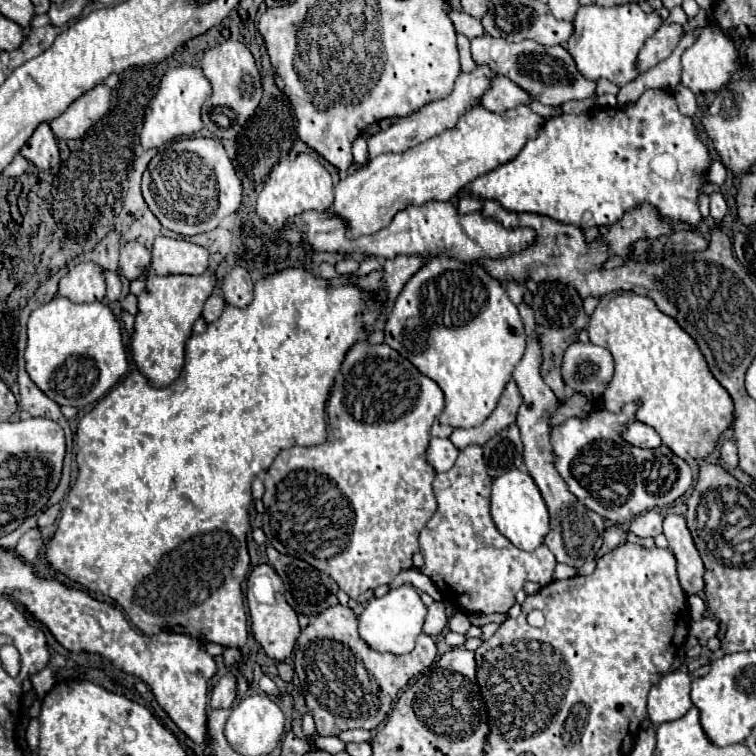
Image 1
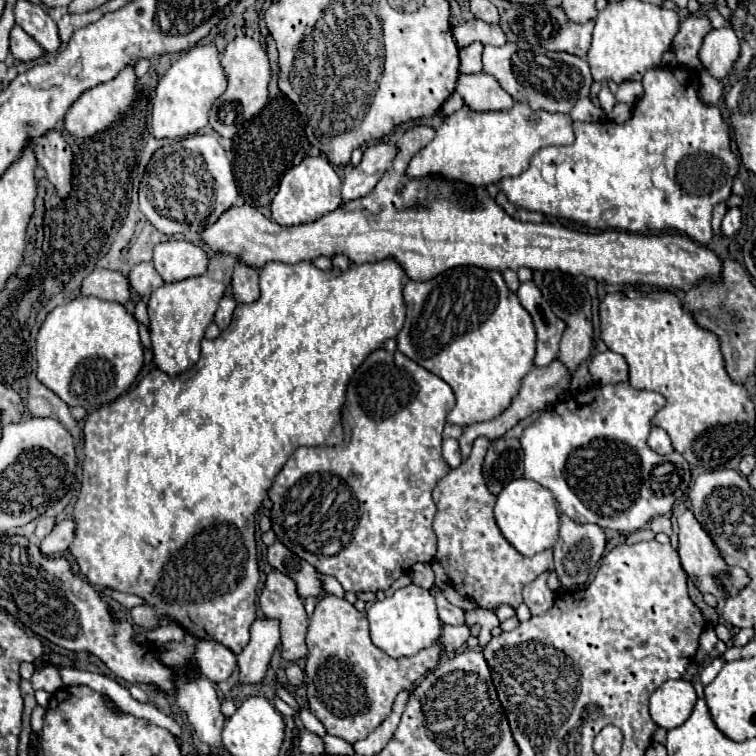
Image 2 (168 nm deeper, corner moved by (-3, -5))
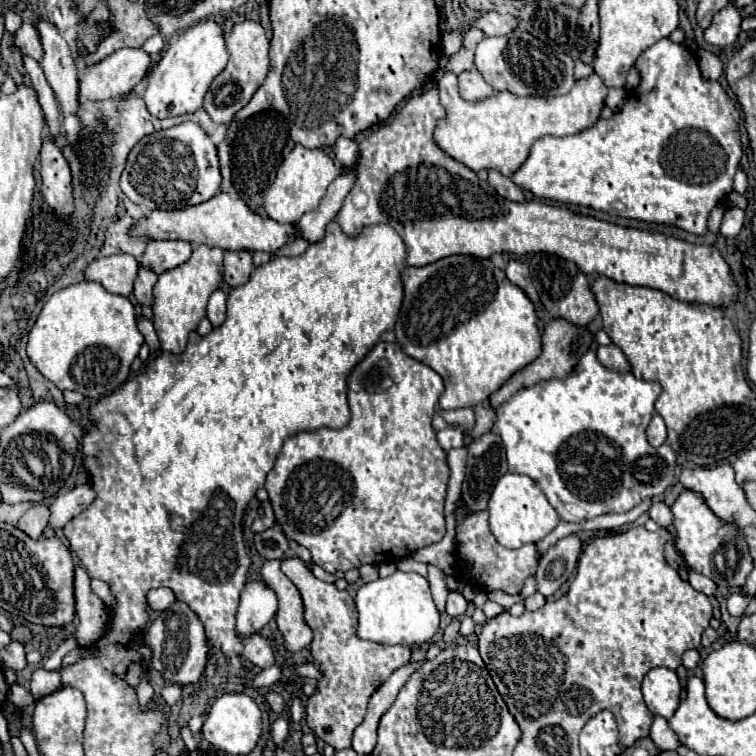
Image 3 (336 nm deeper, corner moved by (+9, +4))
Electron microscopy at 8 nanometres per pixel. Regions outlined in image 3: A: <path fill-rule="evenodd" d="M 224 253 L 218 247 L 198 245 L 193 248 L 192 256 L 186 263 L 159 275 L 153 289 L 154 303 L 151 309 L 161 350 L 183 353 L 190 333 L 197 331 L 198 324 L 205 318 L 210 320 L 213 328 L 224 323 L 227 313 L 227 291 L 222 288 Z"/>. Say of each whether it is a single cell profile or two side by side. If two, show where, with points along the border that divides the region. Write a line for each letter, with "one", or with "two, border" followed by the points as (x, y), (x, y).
A: two, border (221, 288), (218, 287), (208, 298), (206, 304), (207, 317)

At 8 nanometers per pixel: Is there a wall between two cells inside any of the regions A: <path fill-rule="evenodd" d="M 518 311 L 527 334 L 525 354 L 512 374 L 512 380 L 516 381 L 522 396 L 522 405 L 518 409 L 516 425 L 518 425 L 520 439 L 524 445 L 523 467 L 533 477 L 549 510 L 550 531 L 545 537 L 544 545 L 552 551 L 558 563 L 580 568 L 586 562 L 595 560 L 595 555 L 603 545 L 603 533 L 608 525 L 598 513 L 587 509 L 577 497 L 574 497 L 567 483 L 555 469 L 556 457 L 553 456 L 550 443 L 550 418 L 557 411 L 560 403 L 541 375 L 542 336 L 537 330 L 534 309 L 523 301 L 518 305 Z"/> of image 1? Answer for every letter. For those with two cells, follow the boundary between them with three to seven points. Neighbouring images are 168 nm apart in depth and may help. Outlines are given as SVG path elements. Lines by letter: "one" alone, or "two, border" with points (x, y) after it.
A: one

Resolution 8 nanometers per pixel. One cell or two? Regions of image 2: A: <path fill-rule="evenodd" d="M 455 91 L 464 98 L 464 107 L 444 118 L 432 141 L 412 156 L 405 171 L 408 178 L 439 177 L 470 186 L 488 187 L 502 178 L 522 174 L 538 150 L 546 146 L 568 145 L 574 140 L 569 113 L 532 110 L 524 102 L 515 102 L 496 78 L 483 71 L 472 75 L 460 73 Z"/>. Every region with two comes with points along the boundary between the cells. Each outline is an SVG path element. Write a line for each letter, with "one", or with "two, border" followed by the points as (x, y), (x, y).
A: two, border (516, 102), (511, 108), (502, 111), (480, 111), (465, 105)

